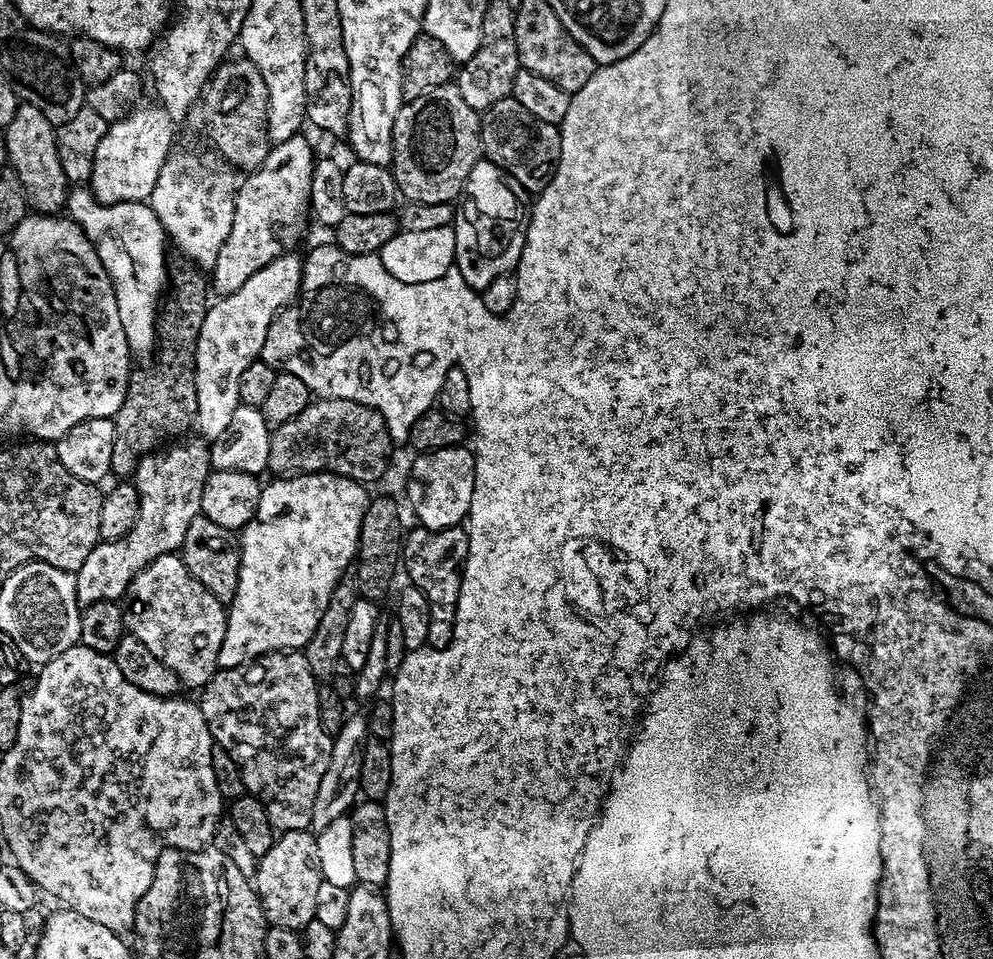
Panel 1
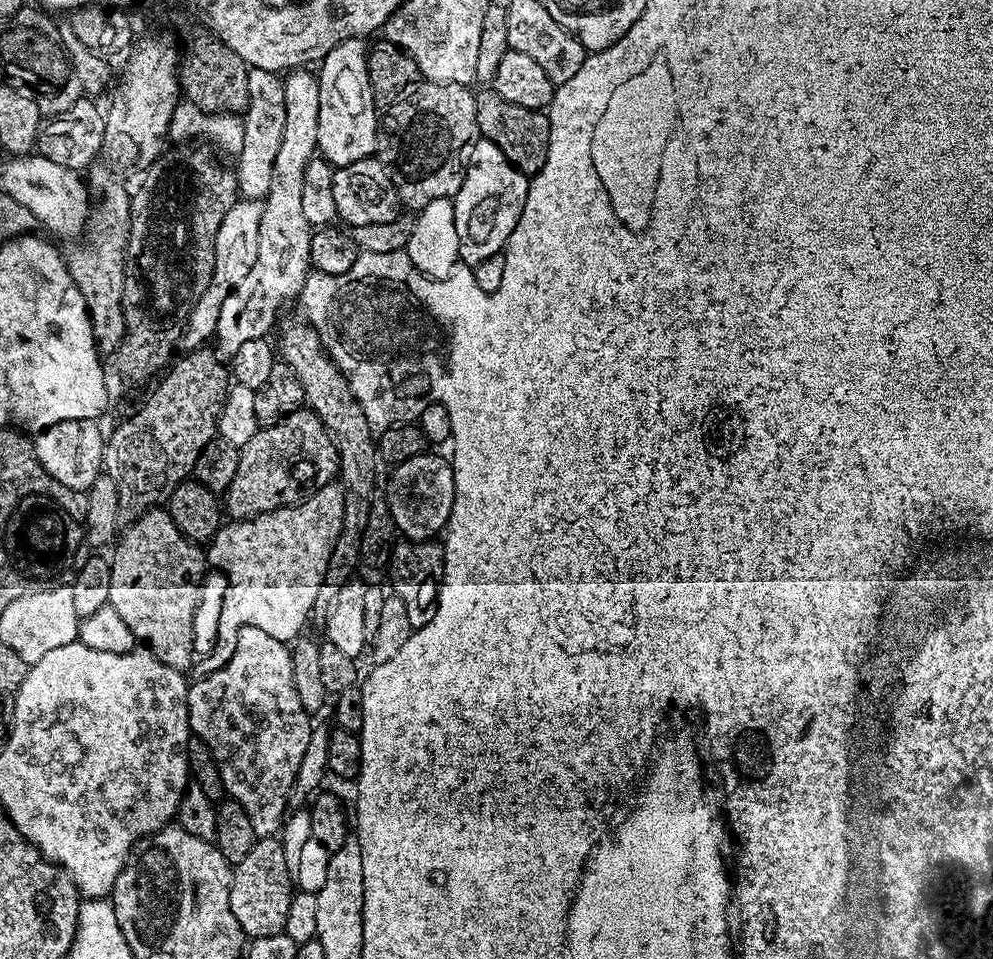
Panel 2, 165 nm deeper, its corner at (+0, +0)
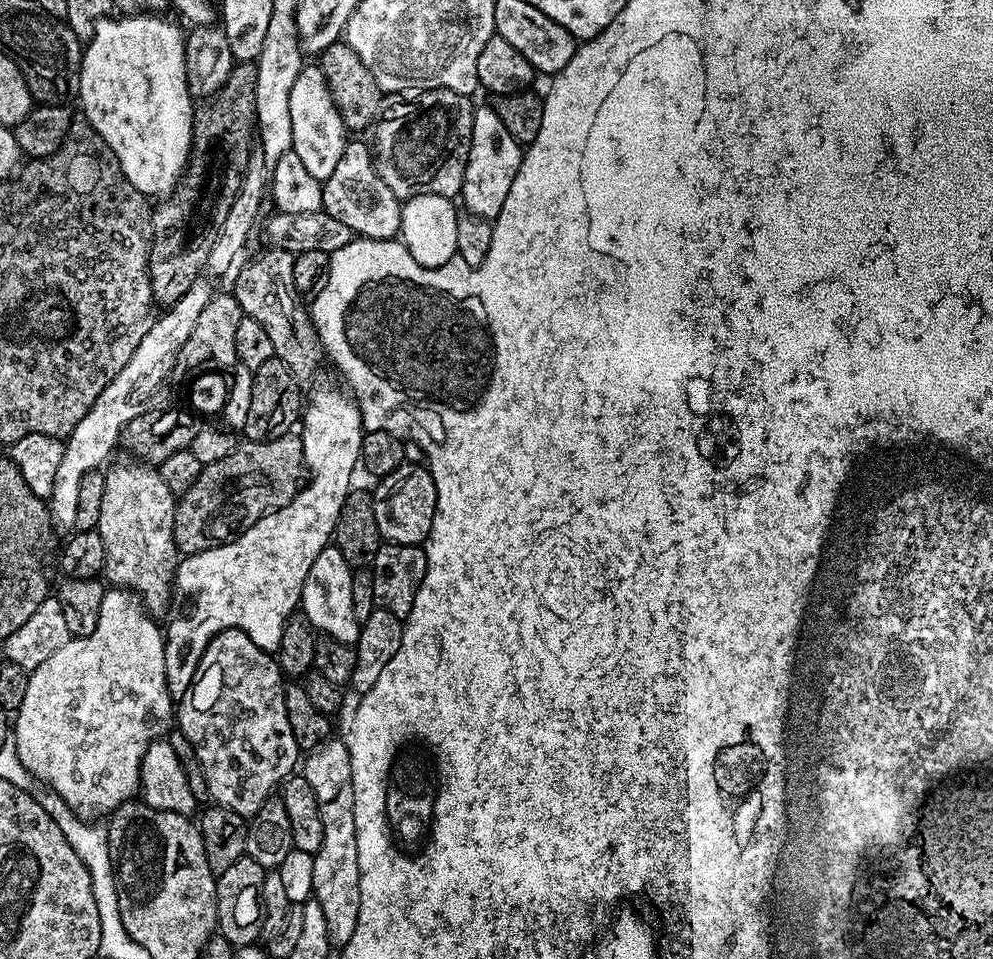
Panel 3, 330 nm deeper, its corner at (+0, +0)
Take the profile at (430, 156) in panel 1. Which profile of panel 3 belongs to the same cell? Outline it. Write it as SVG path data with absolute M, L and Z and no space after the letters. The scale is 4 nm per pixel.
M429 88L421 91L417 100L408 100L405 104L396 104L392 113L381 115L373 120L366 132L366 143L372 152L372 161L378 178L390 186L390 190L401 202L416 195L442 195L456 198L464 185L464 171L468 165L470 142L472 141L473 101L467 96L445 88Z

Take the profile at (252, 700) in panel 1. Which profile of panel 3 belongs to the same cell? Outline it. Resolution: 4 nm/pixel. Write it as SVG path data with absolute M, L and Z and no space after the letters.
M223 628L214 639L204 647L200 653L200 666L196 674L192 687L189 688L187 694L178 701L178 731L194 746L194 750L198 754L198 762L202 766L202 770L206 774L206 786L208 787L208 795L217 805L236 811L240 816L251 818L258 814L259 808L263 806L269 797L273 795L283 785L289 776L297 771L298 761L302 756L302 749L298 746L298 742L294 738L294 730L290 730L290 718L286 710L286 702L284 701L284 686L286 677L280 671L280 666L276 662L275 655L271 652L264 652L258 646L254 646L254 642L250 642L250 638L242 630L237 628Z

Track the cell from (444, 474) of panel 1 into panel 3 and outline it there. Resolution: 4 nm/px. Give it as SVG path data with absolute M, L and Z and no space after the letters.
M403 463L398 470L394 470L390 475L383 477L380 484L372 492L374 502L374 518L378 518L378 530L385 541L394 544L419 544L430 536L430 526L434 522L436 513L436 490L431 471L423 463Z

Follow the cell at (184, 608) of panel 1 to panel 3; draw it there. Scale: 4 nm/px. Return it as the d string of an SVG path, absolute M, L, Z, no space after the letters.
M139 458L127 459L118 461L112 469L104 472L106 490L102 493L102 514L95 529L106 545L103 575L108 576L109 585L135 592L144 601L144 607L149 613L157 614L166 611L174 597L174 577L178 563L174 542L174 514L178 500L153 465Z

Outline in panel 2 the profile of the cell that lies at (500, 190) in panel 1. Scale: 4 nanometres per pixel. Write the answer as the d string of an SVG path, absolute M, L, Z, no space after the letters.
M482 138L470 150L466 178L462 178L462 186L452 200L459 259L463 263L475 266L503 253L524 209L529 183L529 177L515 168L494 142Z

